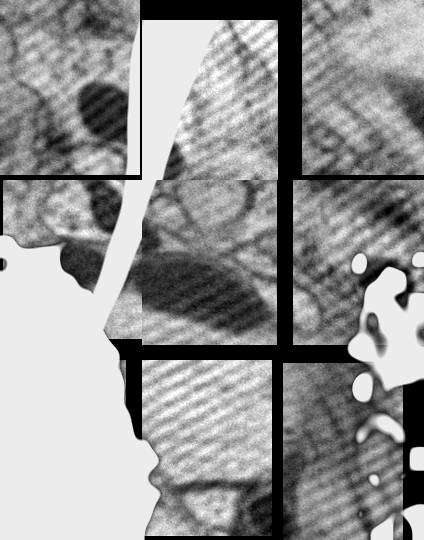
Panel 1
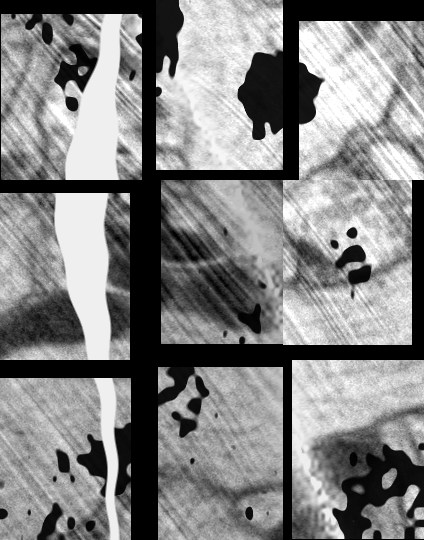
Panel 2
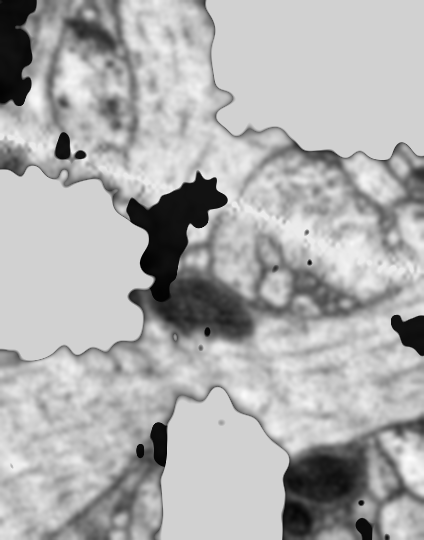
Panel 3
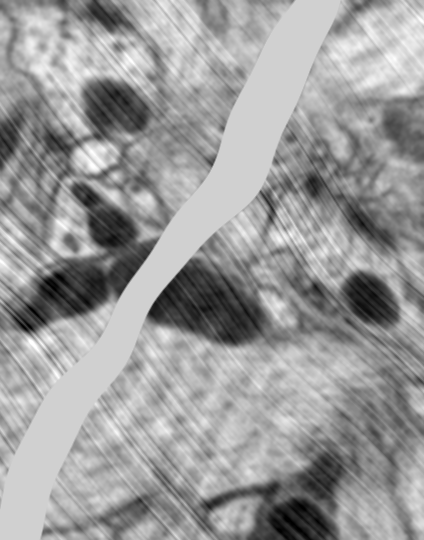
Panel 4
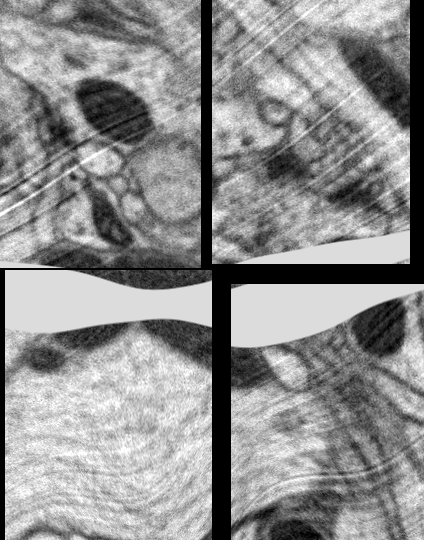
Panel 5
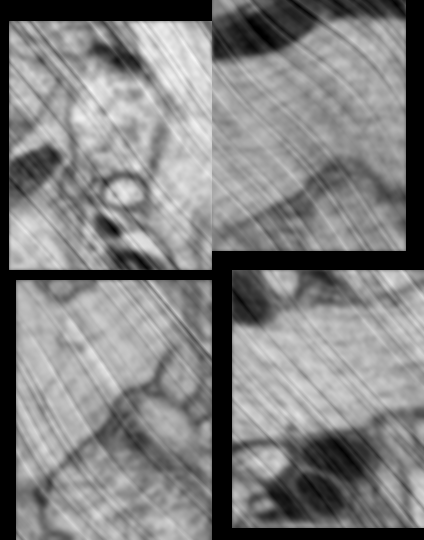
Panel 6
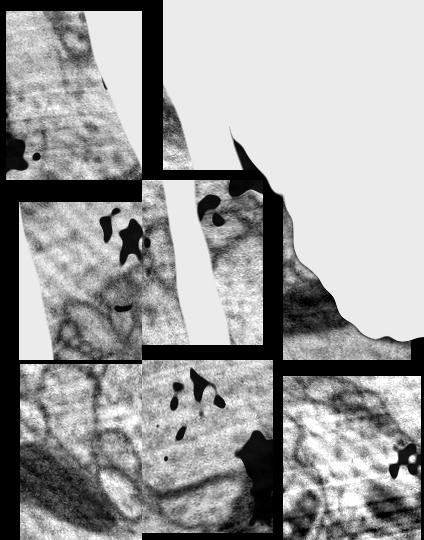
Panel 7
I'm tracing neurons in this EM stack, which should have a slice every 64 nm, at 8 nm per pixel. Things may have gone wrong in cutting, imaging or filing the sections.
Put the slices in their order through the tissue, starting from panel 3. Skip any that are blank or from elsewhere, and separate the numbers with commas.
3, 2, 6, 7, 4, 1, 5

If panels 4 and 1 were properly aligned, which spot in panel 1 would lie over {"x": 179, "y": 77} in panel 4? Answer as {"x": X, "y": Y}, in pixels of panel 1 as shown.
{"x": 215, "y": 127}

